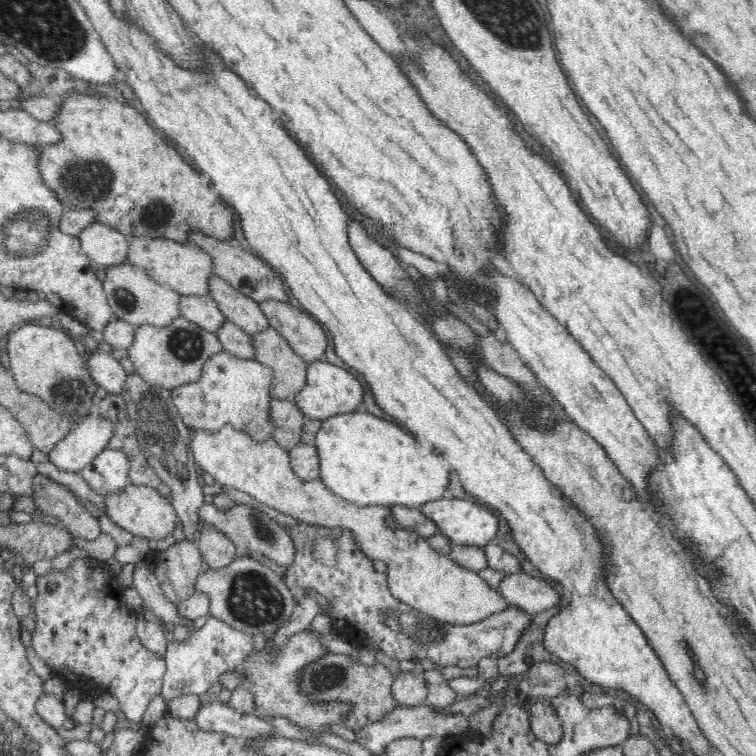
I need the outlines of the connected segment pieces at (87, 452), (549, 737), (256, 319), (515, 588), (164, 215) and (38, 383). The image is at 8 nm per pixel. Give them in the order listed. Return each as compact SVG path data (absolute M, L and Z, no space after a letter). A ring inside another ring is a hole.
M89 413L80 420L47 454L49 462L60 471L80 473L114 436L114 425L99 414Z
M544 704L536 706L536 712L540 716L532 716L532 706L527 707L530 717L530 726L533 735L542 742L548 744L558 744L562 740L563 728L556 708Z
M212 275L208 279L207 292L226 320L232 321L250 335L270 327L259 304L239 293L218 275Z
M525 573L506 576L499 584L498 593L510 605L522 608L521 611L528 615L560 604L556 587L550 586L548 580L534 578Z
M72 87L68 96L64 96L63 99L58 100L58 103L61 103L61 105L59 106L57 115L53 118L52 124L55 125L55 128L59 132L59 141L57 143L42 144L42 148L38 148L39 158L36 159L36 164L38 165L38 170L44 184L46 184L51 192L55 193L57 199L66 209L90 209L95 214L96 222L109 225L128 237L148 235L152 238L164 237L179 243L186 243L190 241L187 238L188 232L196 231L217 240L233 242L233 209L224 207L222 198L217 193L215 186L211 184L211 180L206 178L205 174L198 174L197 170L192 170L192 166L190 166L189 161L184 155L179 150L174 150L172 146L166 144L166 140L168 139L157 128L148 124L144 113L139 107L130 107L124 104L121 99L112 96L112 94L104 92L100 96L86 96L86 94L75 92Z
M19 325L8 334L6 342L10 372L15 384L22 392L33 394L43 402L54 408L56 398L52 390L56 384L64 382L66 378L84 378L88 376L85 353L78 352L73 340L63 329L41 325Z

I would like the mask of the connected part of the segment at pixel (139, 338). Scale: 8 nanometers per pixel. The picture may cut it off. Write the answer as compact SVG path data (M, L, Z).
M180 314L165 327L138 326L135 337L123 354L130 358L135 372L148 384L160 385L171 391L180 385L197 382L206 361L222 350L223 346L217 333L200 328Z

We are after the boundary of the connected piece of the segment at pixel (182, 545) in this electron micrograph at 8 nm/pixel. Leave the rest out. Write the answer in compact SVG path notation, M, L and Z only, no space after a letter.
M184 539L165 551L150 551L144 562L158 579L164 596L175 605L196 592L196 579L203 565L196 542Z

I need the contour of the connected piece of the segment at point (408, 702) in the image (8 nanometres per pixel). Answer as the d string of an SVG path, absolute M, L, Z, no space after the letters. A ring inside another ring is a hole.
M412 668L410 672L407 672L407 670L396 672L391 693L401 707L425 704L428 689L422 673L420 669L416 668Z

